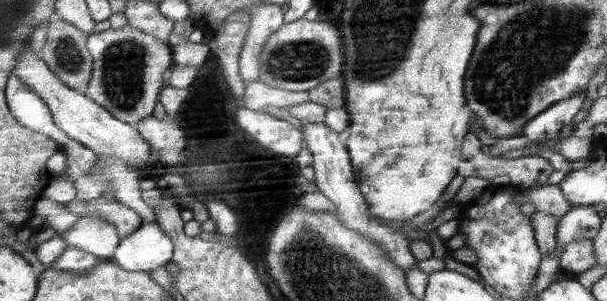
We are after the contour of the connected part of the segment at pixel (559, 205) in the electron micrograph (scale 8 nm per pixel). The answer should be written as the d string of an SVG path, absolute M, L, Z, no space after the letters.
M547 185L539 189L524 189L524 192L517 197L516 203L520 203L531 211L555 215L559 222L572 209L570 206L572 203L566 199L560 185Z

